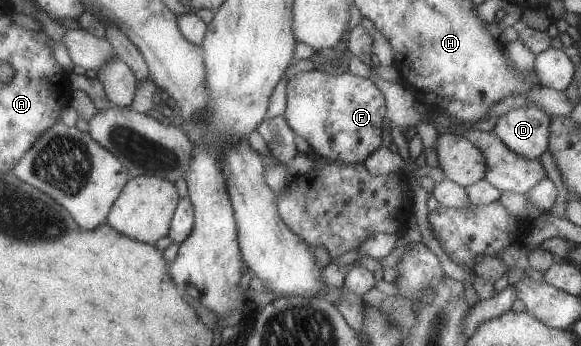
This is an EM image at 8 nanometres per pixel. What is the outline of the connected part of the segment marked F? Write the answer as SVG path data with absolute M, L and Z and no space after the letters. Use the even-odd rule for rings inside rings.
M318 69L303 71L290 80L285 116L323 158L341 164L364 163L383 142L383 120L388 116L383 95L371 78L351 73L331 76Z

